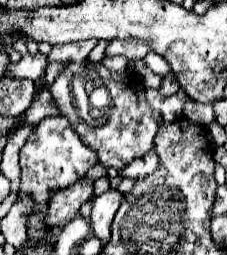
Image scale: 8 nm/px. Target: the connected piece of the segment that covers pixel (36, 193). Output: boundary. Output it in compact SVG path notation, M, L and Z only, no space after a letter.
M46 117L38 123L38 129L28 137L20 150L19 165L21 167L20 197L32 197L36 201L36 215L30 219L30 237L42 239L46 235L44 211L48 203L48 195L62 187L68 187L82 179L90 167L96 165L96 153L90 147L80 143L76 131L72 131L68 119L64 117Z

